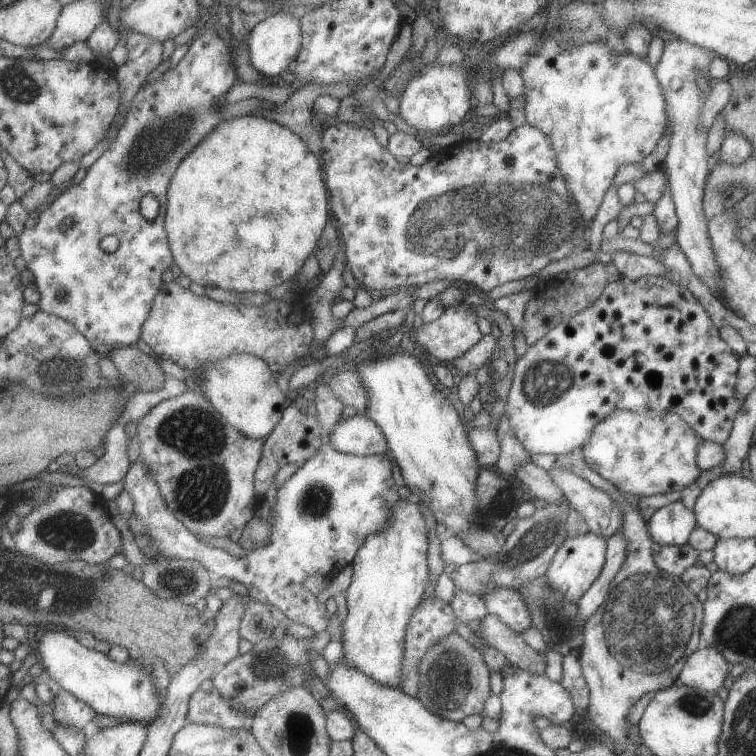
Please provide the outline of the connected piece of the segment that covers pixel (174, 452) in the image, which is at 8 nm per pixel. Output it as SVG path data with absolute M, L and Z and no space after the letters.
M188 389L184 394L162 401L139 423L140 457L150 466L164 498L178 518L198 536L230 536L256 517L261 503L256 481L267 439L250 438L240 432L218 410L204 391Z

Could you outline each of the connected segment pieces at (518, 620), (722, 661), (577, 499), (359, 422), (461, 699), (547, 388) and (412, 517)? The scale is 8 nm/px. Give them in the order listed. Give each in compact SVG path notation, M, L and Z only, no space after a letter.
M494 588L484 596L492 614L498 614L508 626L524 634L534 625L532 612L526 604L526 598L514 588Z
M700 646L688 656L678 683L717 693L722 688L730 668L730 663L714 646Z
M554 464L547 471L563 496L584 518L583 528L592 530L606 541L619 531L622 526L622 508L616 500L581 476L564 470L562 466Z
M358 414L354 418L342 418L332 430L330 440L336 450L346 454L374 456L390 452L391 446L384 429L369 417Z
M458 632L442 638L432 646L420 662L420 694L428 710L445 719L463 722L472 714L486 712L486 705L494 696L492 691L492 668L484 654L470 640Z
M646 275L634 280L621 277L606 284L602 296L597 298L586 310L572 316L570 320L561 320L555 327L552 327L552 330L546 333L546 338L542 338L536 346L531 346L528 354L519 360L514 386L508 399L507 412L508 416L512 416L512 426L514 426L520 442L523 442L526 448L534 454L567 455L582 450L583 446L590 442L590 434L594 432L594 426L598 426L598 422L602 422L606 416L614 414L616 410L628 410L628 412L634 412L634 414L640 414L646 418L654 418L664 411L676 413L703 440L710 440L722 445L730 438L734 420L744 406L745 400L735 397L739 360L740 356L720 337L712 318L688 287L672 283L667 278L660 278L660 276Z
M408 493L400 500L400 504L392 510L392 522L378 534L372 534L365 541L365 546L358 553L354 562L355 574L347 591L349 598L348 618L343 625L344 654L348 658L352 668L358 668L360 672L372 676L374 680L383 684L400 687L404 678L404 658L408 650L408 628L414 618L414 612L418 611L420 604L425 600L426 588L430 583L430 538L428 538L428 526L426 516L422 512L422 505L418 504Z

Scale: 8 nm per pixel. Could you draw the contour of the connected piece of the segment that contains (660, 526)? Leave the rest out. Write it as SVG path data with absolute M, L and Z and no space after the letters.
M678 500L655 510L647 522L650 538L661 545L684 546L697 527L695 516Z

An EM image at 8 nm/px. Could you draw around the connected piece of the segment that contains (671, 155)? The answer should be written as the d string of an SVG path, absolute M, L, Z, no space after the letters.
M676 38L664 44L660 61L656 64L655 73L664 92L666 100L666 120L670 127L669 149L662 163L668 176L672 200L678 216L676 242L684 252L693 274L708 286L709 291L718 296L721 268L718 268L717 256L714 256L710 236L708 236L708 218L704 216L704 184L711 165L711 157L706 150L709 130L698 128L700 108L704 104L704 94L701 92L701 80L711 82L710 62L716 54L696 44L688 43L682 38Z

